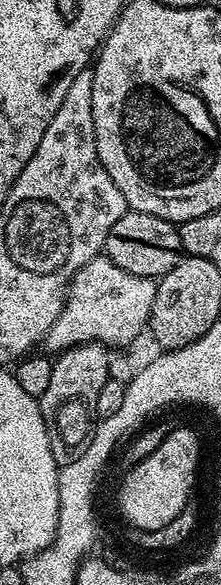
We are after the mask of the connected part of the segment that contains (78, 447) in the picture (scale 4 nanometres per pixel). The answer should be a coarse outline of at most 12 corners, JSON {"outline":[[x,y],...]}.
{"outline":[[109,353],[56,354],[39,404],[58,466],[93,438]]}

